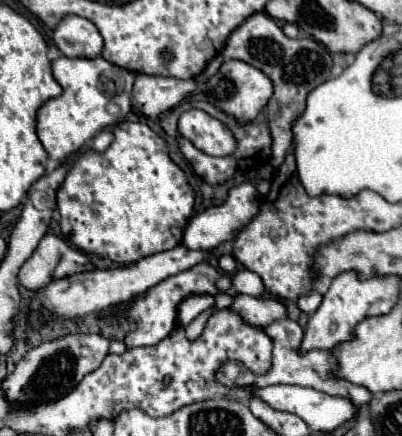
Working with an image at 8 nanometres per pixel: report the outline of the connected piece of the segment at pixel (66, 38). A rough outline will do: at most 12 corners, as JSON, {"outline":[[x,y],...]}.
{"outline":[[65,16],[53,32],[69,58],[97,58],[103,38],[93,22]]}

